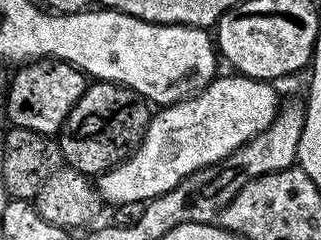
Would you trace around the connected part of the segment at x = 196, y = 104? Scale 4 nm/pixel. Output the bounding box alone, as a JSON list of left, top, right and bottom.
[97,72,281,206]

